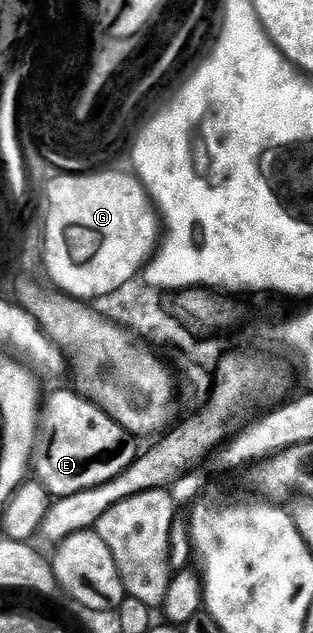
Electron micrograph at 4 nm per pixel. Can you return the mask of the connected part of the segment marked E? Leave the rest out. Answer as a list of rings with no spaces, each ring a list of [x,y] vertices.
[[[55,392],[51,397],[44,399],[41,404],[41,411],[39,414],[39,428],[35,432],[35,451],[33,453],[33,476],[40,484],[45,486],[45,490],[50,492],[52,497],[58,498],[61,496],[68,496],[69,494],[77,494],[81,490],[89,490],[93,486],[101,486],[105,482],[109,482],[113,478],[117,478],[122,474],[128,466],[133,463],[136,456],[139,455],[141,448],[137,446],[136,437],[132,433],[127,432],[124,428],[115,421],[109,414],[105,414],[100,408],[94,404],[86,396],[75,392]]]

